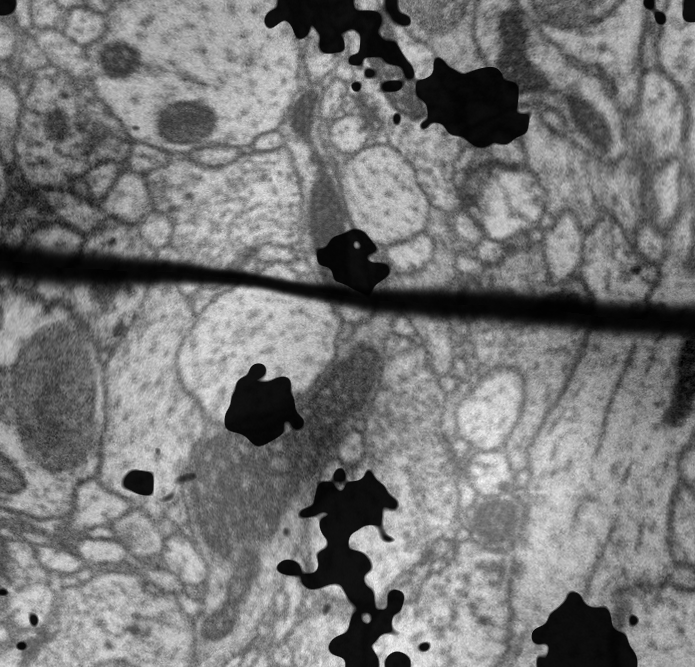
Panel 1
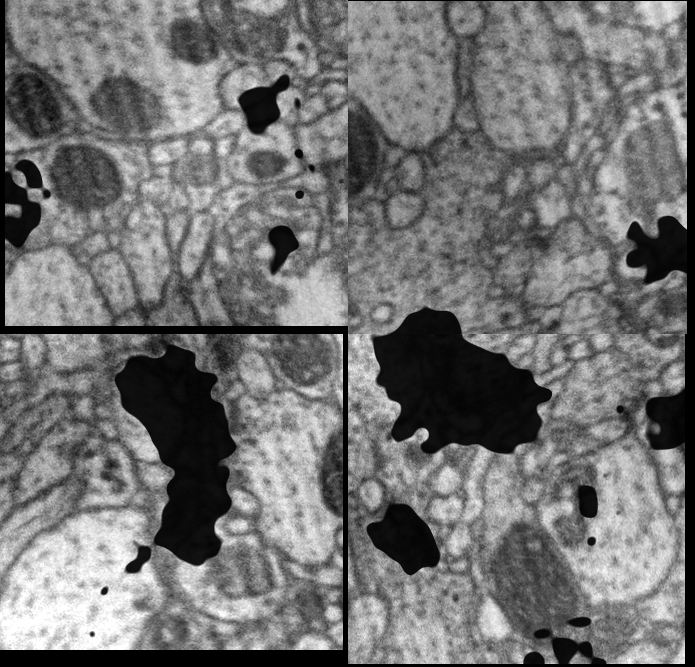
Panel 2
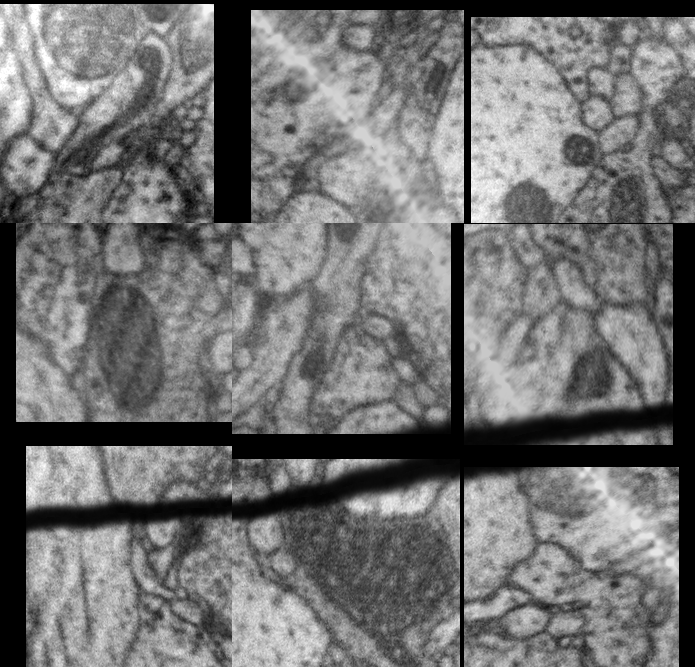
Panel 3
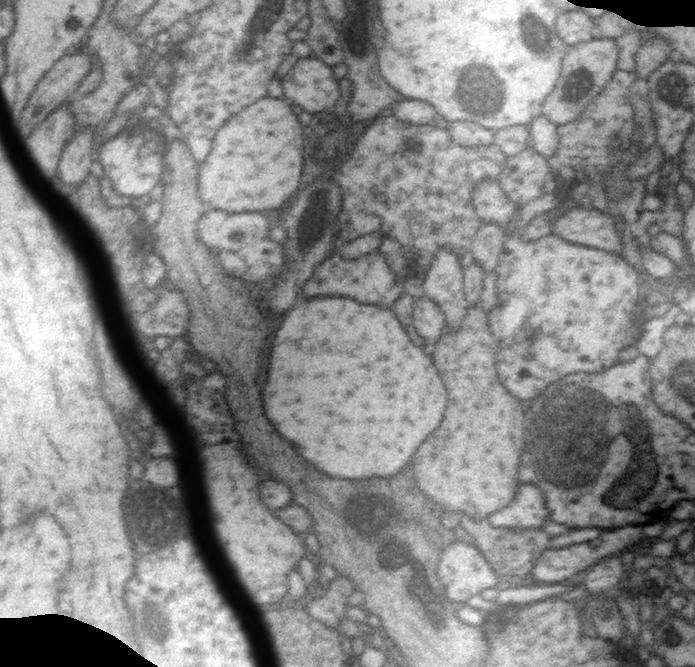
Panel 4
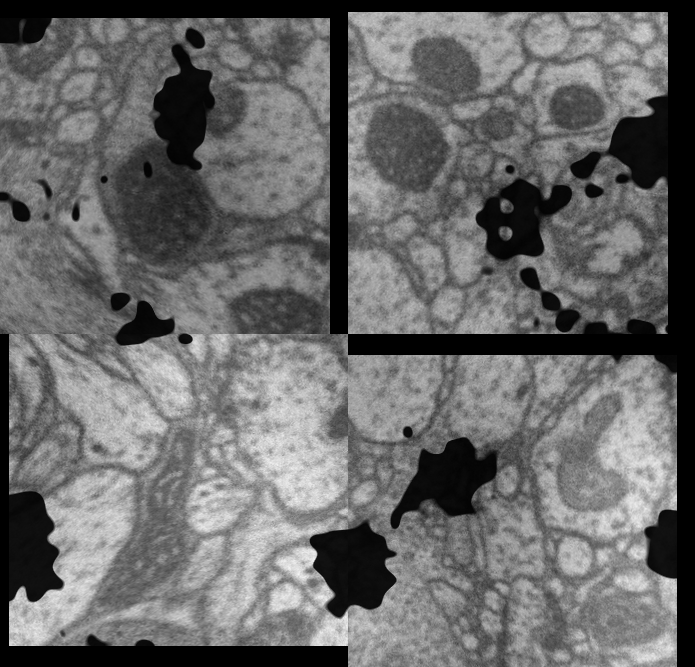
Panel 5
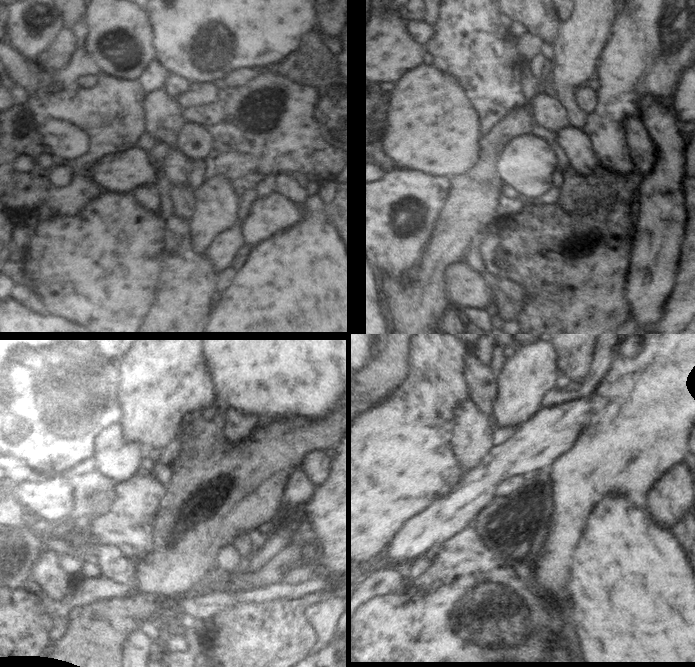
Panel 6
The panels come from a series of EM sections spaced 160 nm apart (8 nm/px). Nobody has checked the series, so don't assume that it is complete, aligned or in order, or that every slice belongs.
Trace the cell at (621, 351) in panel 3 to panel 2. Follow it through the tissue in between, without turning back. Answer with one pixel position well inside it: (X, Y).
(196, 241)

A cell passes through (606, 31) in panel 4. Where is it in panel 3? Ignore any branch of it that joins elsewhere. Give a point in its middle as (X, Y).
(626, 99)

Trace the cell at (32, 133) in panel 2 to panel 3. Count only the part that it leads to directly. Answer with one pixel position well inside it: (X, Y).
(349, 179)

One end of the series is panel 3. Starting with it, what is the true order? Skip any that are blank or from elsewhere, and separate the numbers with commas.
3, 1, 4, 6, 5, 2

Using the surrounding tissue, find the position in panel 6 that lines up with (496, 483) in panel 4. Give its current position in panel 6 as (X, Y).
(127, 431)

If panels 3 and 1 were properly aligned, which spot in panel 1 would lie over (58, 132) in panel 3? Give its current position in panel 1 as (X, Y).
(606, 88)

